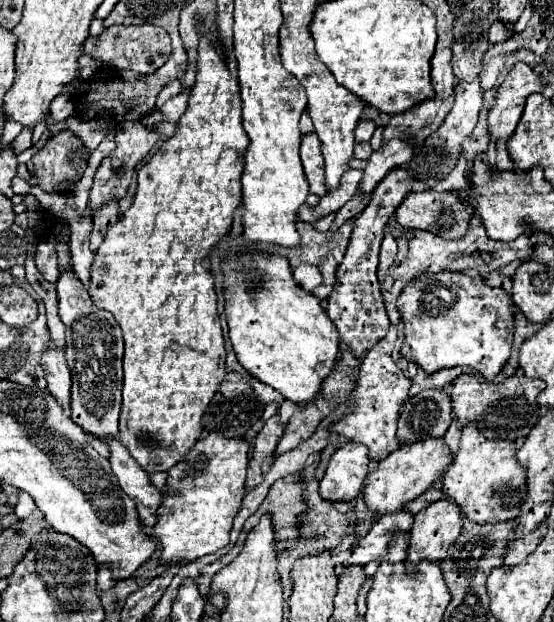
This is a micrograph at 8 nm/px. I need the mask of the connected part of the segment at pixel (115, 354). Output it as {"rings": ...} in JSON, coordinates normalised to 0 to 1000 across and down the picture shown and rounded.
{"rings":[[[112,439],[101,461],[108,513],[119,523],[119,577],[130,600],[130,677],[173,703],[209,699],[224,571],[217,523],[202,503],[170,490],[159,465],[130,439]]]}

